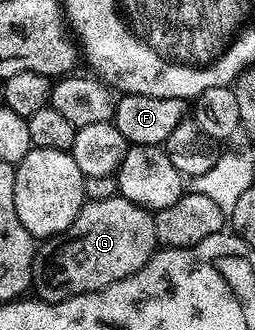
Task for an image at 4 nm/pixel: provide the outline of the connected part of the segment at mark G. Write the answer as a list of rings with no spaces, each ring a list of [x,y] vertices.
[[[122,197],[85,201],[66,232],[41,241],[32,265],[31,289],[42,302],[61,302],[94,292],[138,272],[156,253],[154,217]]]

